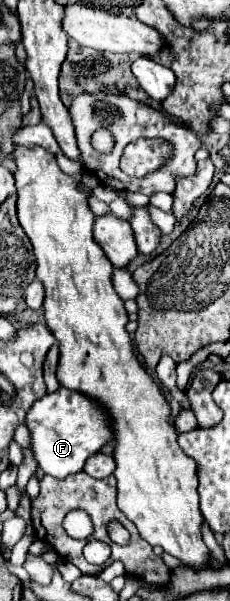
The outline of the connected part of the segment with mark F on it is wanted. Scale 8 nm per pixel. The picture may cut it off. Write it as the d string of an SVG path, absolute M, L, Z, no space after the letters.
M59 388L37 400L33 408L29 408L25 424L31 432L31 450L35 460L39 462L39 468L59 480L67 478L69 474L81 472L85 460L99 452L103 444L113 438L105 410L81 392L67 388Z

